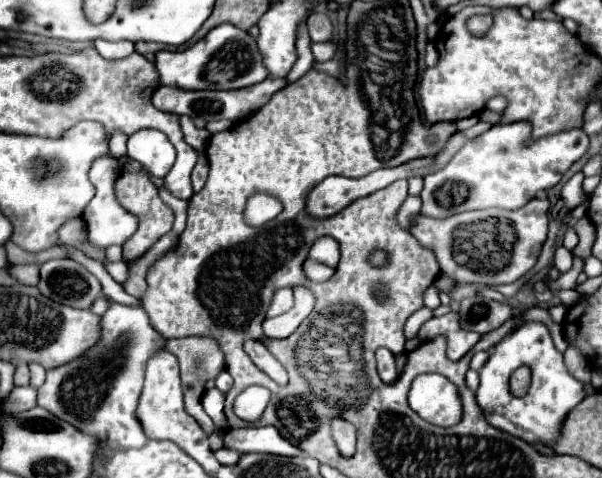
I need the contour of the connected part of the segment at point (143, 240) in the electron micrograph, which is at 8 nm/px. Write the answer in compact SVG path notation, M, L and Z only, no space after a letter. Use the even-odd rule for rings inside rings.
M122 171L122 175L116 179L114 183L114 191L116 191L116 199L118 203L134 213L138 219L140 219L140 227L138 231L130 237L130 241L124 243L124 251L122 251L122 259L128 263L136 257L142 257L142 253L146 253L164 233L168 233L172 229L172 221L174 221L174 213L168 209L168 205L164 205L164 201L160 199L158 195L158 189L156 185L152 183L150 179L150 173L148 171L136 171L136 173L130 173L130 171Z

